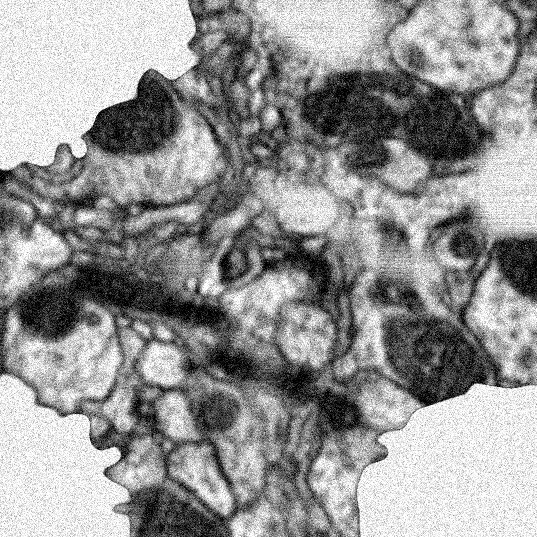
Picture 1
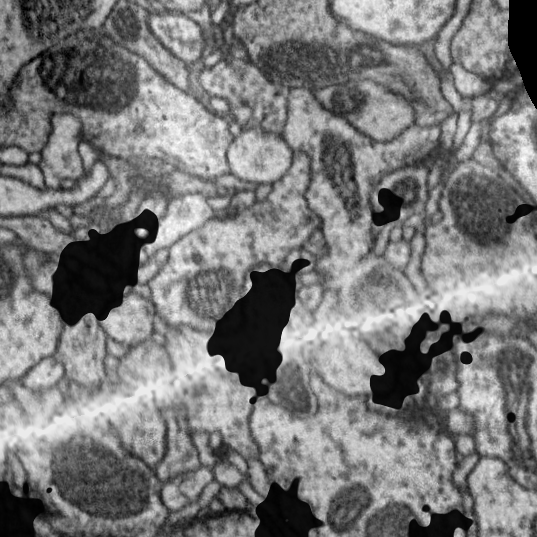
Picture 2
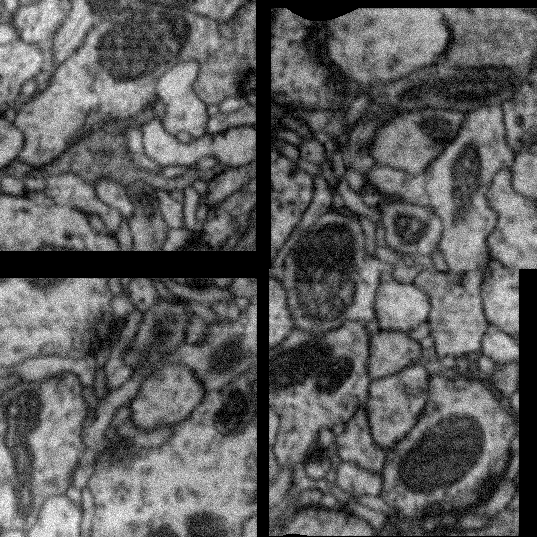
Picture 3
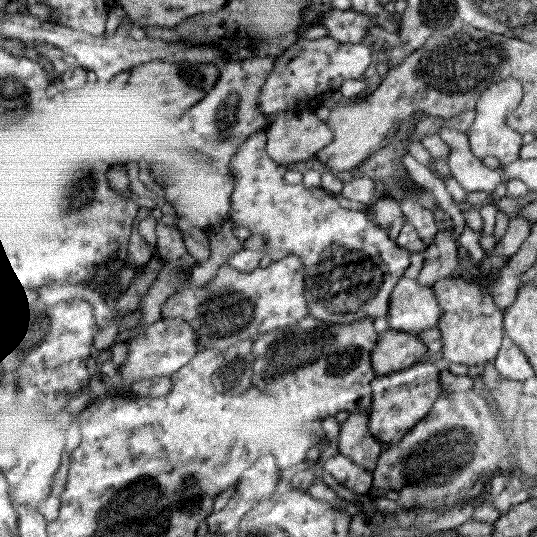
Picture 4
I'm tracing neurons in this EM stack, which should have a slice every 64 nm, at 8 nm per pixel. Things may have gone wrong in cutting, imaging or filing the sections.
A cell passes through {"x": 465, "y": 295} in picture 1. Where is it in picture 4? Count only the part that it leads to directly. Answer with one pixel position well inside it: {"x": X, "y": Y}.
{"x": 171, "y": 246}

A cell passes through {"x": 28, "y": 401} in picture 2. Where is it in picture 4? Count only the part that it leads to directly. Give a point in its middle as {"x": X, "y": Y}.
{"x": 507, "y": 394}

